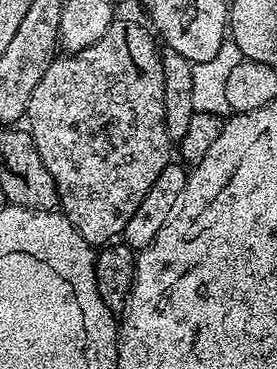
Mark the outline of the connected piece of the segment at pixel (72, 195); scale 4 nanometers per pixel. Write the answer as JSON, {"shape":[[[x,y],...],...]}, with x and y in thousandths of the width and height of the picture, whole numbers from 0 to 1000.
{"shape":[[[408,54],[354,117],[188,163],[152,214],[137,214],[123,257],[108,257],[94,350],[116,363],[137,420],[152,420],[152,442],[166,442],[166,463],[181,463],[181,485],[195,485],[213,575],[336,669],[415,656],[444,634],[469,583],[513,550],[527,518],[556,507],[556,485],[614,444],[585,279],[581,136],[563,133],[567,114],[538,89],[491,57]]]}

